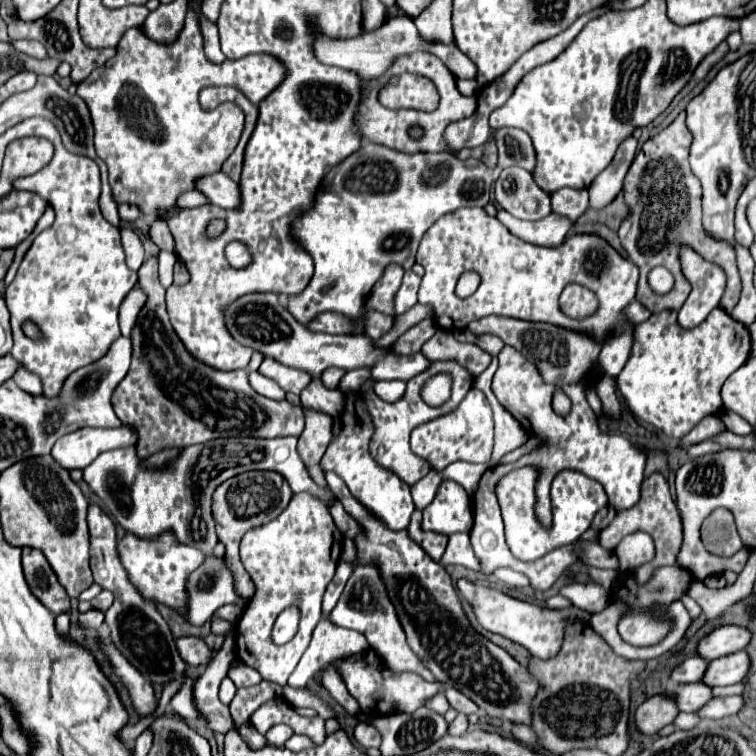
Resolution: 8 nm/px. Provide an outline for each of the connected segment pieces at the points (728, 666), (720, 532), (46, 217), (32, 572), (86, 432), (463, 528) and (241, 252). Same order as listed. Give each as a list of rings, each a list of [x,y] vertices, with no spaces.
[[[741,650],[723,658],[717,658],[709,662],[709,670],[705,670],[705,682],[707,686],[731,686],[745,678],[749,670],[749,656]]]
[[[717,508],[705,518],[701,526],[701,540],[705,548],[717,556],[733,556],[743,548],[733,514],[725,508]]]
[[[47,206],[47,208],[45,208],[45,214],[43,214],[43,216],[41,216],[41,220],[37,222],[37,226],[35,226],[35,230],[33,230],[33,234],[31,234],[31,236],[35,238],[41,230],[49,228],[49,226],[53,224],[53,218],[55,218],[55,212],[53,212],[53,208],[51,208],[51,206]]]
[[[23,548],[23,570],[31,592],[53,612],[61,614],[69,610],[69,596],[59,584],[53,568],[43,552],[35,548]]]
[[[119,426],[109,430],[81,428],[59,438],[51,450],[51,456],[67,470],[87,468],[101,452],[135,446],[137,438],[133,428]]]
[[[441,482],[433,502],[423,510],[423,530],[451,535],[469,532],[473,524],[471,500],[457,482]]]
[[[231,242],[227,248],[225,248],[225,256],[229,260],[229,264],[233,264],[235,268],[243,268],[251,262],[251,256],[249,256],[249,250],[241,244],[241,242]]]

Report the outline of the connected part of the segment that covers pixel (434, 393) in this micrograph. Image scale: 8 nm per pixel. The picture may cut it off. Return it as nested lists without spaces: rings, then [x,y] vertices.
[[[439,374],[435,378],[431,378],[423,390],[421,396],[427,404],[431,406],[441,406],[443,402],[449,400],[449,392],[451,392],[451,378],[447,374]]]

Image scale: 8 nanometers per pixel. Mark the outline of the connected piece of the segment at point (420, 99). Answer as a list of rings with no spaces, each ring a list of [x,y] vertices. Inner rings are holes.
[[[399,74],[381,88],[379,102],[385,108],[417,108],[417,110],[435,110],[439,106],[439,92],[435,84],[421,74]]]

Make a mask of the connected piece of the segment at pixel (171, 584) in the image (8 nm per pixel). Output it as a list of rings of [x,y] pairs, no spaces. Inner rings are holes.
[[[171,532],[161,534],[161,538],[153,540],[141,540],[133,534],[125,534],[125,538],[119,540],[119,554],[125,570],[129,572],[131,582],[139,588],[139,592],[153,602],[161,602],[173,610],[177,610],[181,616],[185,612],[187,592],[185,592],[185,578],[205,562],[205,554],[201,550],[183,546],[177,542],[177,538]]]

